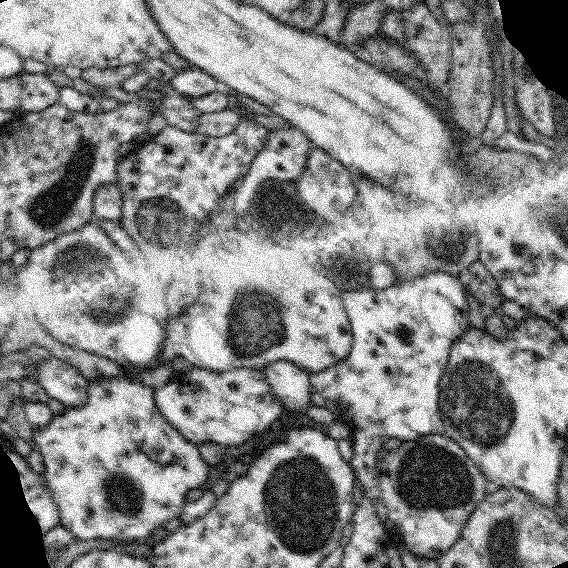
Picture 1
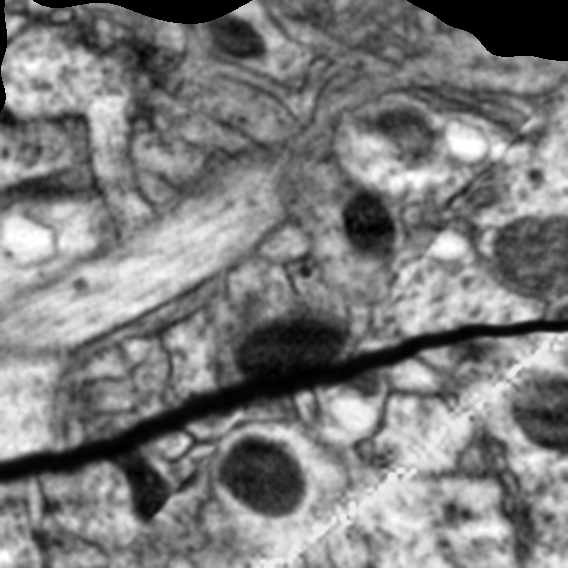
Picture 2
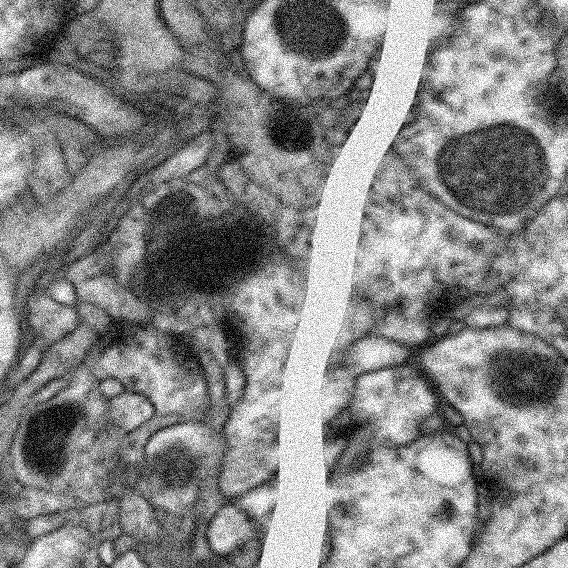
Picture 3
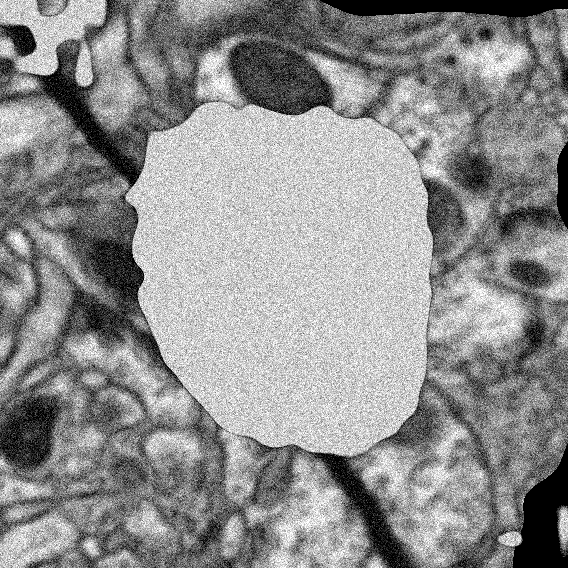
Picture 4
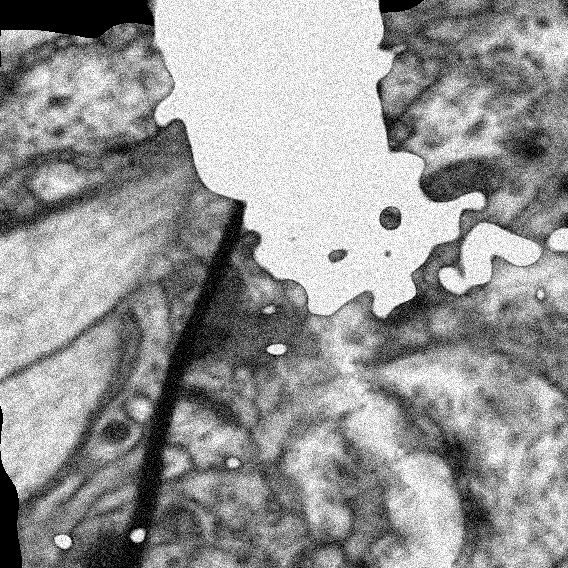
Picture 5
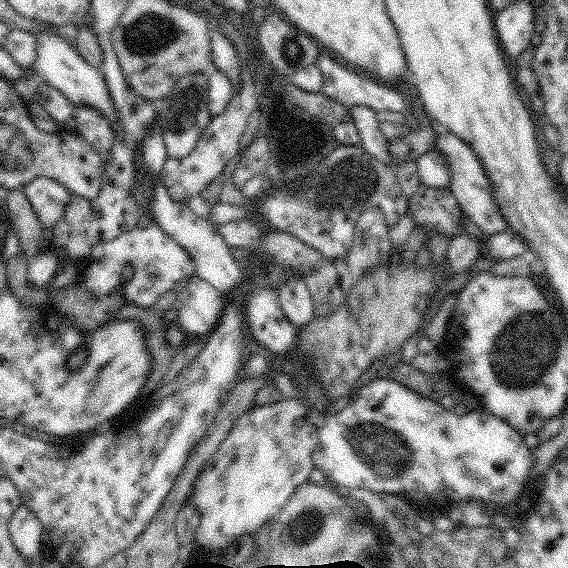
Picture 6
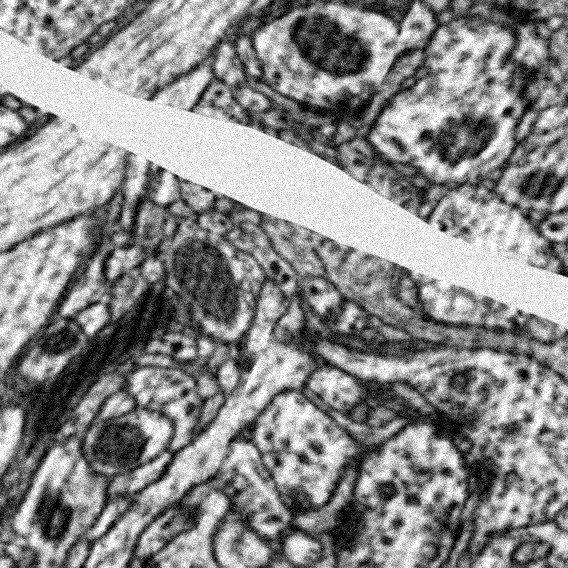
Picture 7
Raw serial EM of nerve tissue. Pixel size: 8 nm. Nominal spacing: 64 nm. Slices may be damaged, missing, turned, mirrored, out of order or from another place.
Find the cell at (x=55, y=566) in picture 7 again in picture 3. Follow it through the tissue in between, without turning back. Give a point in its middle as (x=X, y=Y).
(x=67, y=444)

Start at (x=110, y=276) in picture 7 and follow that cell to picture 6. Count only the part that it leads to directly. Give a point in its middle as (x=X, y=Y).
(x=364, y=116)

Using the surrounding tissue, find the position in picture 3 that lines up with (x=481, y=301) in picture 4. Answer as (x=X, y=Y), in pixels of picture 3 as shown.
(x=562, y=251)

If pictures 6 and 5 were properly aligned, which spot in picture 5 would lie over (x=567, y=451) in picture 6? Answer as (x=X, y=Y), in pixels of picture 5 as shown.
(x=435, y=49)

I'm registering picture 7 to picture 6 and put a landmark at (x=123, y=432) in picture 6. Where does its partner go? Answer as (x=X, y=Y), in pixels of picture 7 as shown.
(x=468, y=426)

